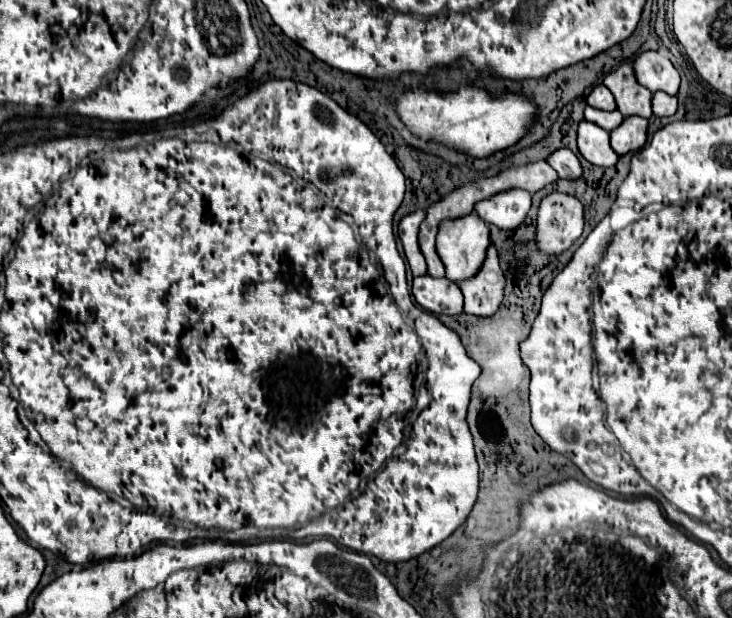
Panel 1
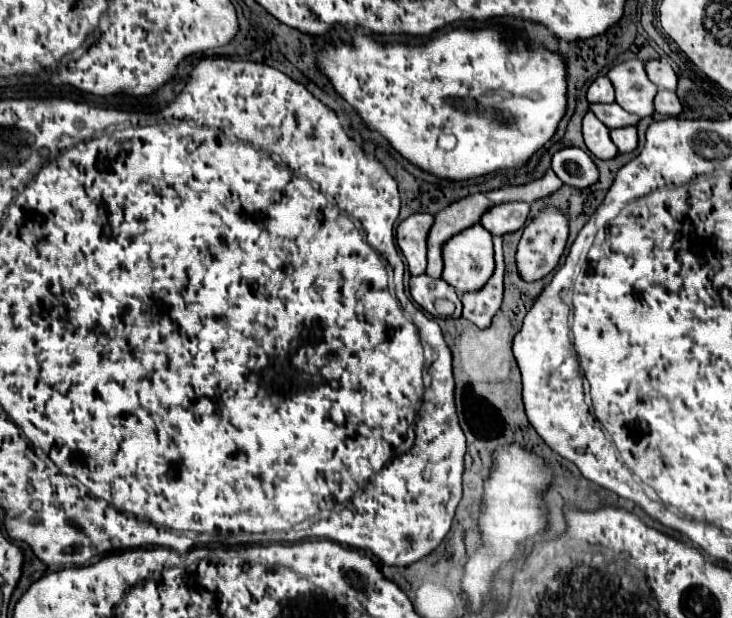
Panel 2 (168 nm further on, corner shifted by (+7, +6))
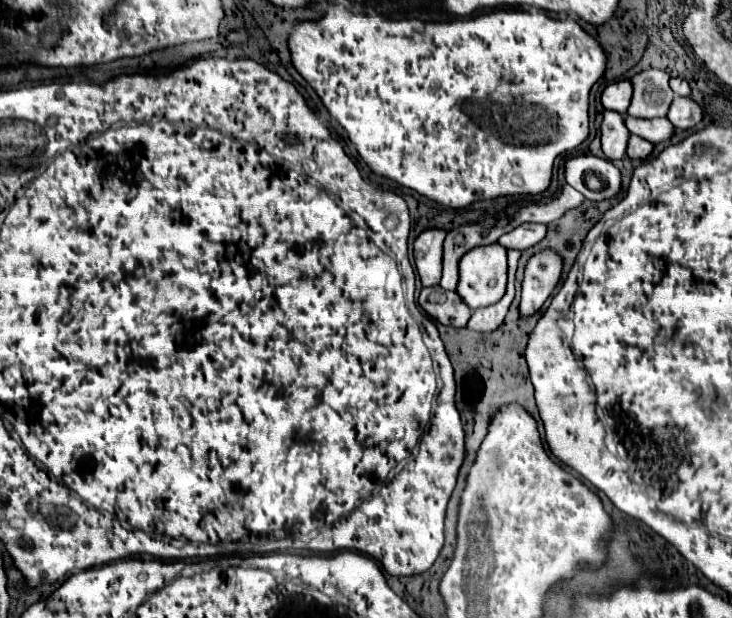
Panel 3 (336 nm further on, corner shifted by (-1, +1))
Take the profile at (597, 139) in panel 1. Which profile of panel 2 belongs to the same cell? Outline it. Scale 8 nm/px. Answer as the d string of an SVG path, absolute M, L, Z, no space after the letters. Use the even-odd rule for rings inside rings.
M589 110L583 118L583 138L587 148L601 160L611 160L617 156L617 146L609 136L609 128Z

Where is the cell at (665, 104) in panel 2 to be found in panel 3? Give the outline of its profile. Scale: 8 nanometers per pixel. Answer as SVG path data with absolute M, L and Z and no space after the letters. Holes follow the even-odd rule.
M675 97L667 113L667 119L677 129L693 129L701 121L701 117L703 117L701 107L689 97Z

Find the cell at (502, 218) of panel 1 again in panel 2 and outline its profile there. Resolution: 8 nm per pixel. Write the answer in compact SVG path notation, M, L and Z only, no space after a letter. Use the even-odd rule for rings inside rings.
M509 202L509 204L499 204L489 212L485 212L481 224L493 236L505 236L523 228L527 218L529 218L529 206L525 202Z

